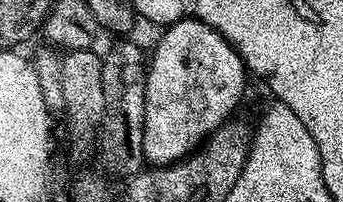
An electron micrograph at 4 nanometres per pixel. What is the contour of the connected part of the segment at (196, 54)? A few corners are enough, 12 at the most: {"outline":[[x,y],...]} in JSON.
{"outline":[[185,17],[148,57],[150,167],[175,165],[231,120],[248,70]]}

